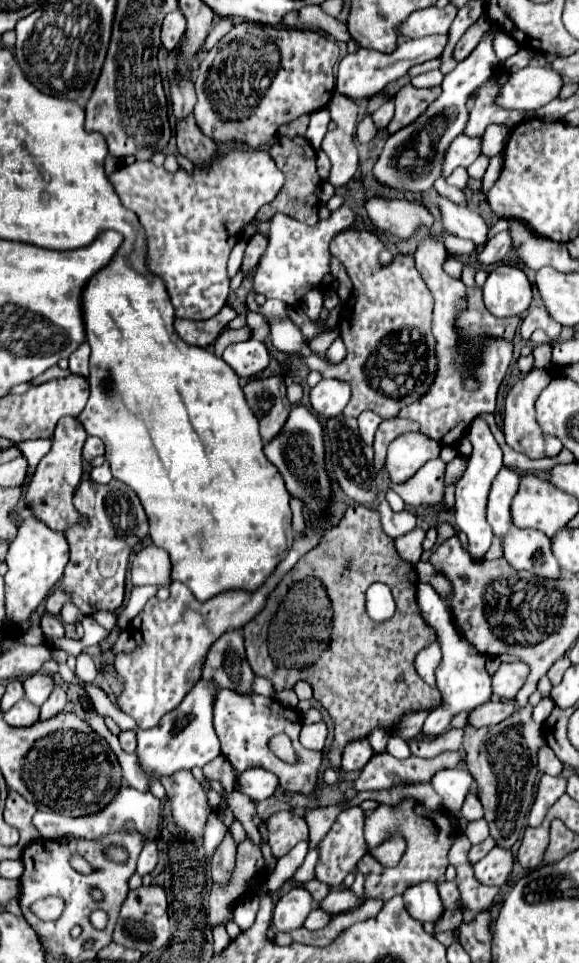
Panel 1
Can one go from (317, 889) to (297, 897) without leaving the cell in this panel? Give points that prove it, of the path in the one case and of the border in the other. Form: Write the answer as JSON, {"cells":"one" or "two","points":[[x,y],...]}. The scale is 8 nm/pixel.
{"cells":"two","points":[[289,888],[299,887],[307,890],[307,892],[309,892],[309,894],[311,894],[311,896],[313,897],[315,906]]}

